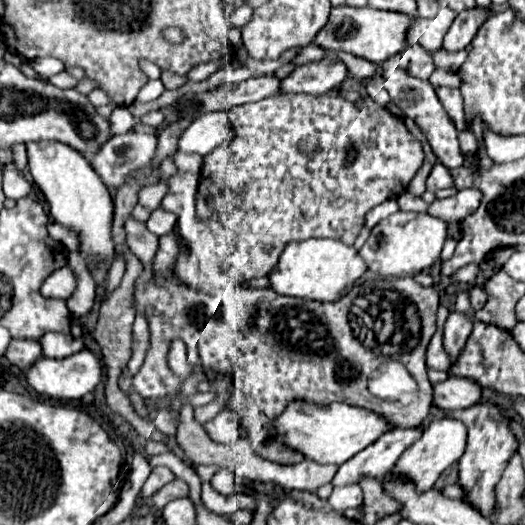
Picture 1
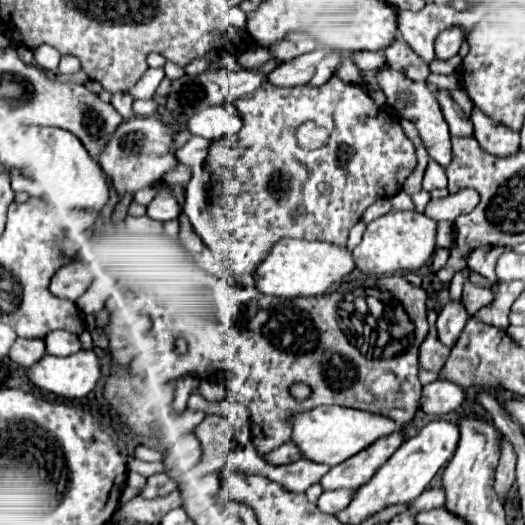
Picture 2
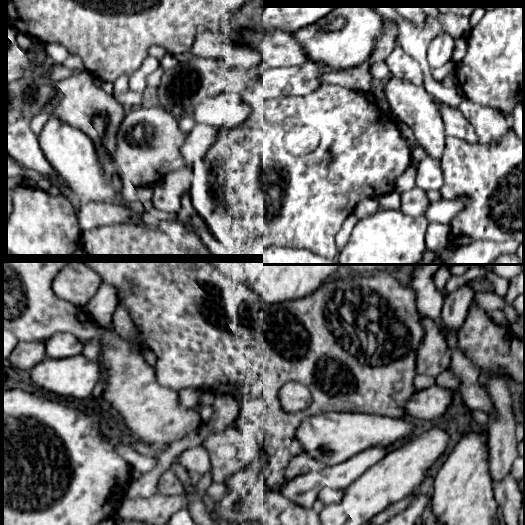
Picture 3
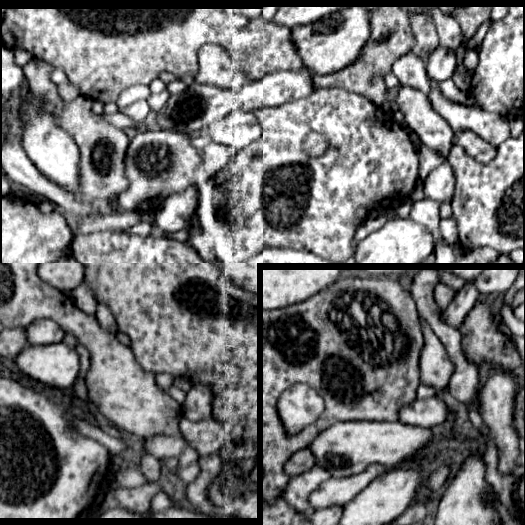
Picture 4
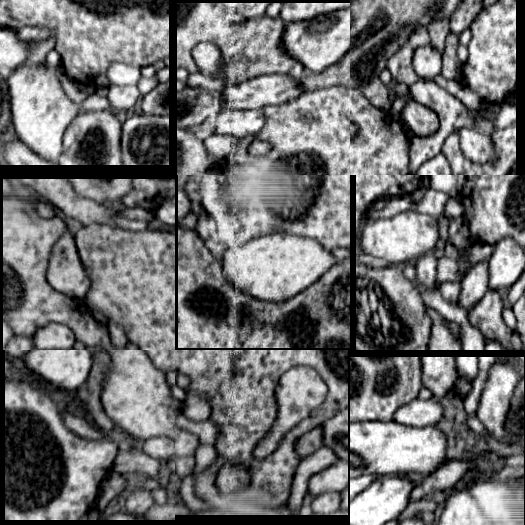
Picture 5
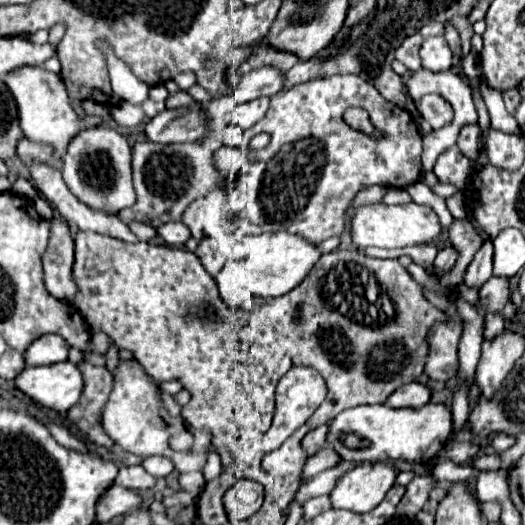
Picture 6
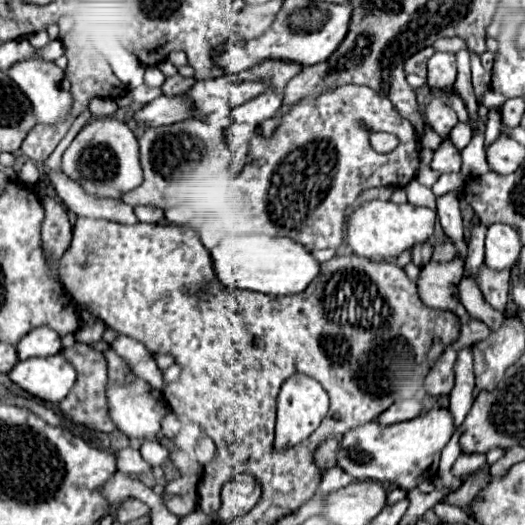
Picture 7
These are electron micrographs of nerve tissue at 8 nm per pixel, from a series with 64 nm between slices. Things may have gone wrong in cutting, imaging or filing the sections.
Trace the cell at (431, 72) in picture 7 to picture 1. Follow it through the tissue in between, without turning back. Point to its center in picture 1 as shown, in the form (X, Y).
(469, 23)

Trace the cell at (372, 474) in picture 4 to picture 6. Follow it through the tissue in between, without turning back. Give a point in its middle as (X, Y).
(323, 484)

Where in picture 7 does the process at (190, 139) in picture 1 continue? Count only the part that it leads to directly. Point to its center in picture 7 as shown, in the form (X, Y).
(255, 111)

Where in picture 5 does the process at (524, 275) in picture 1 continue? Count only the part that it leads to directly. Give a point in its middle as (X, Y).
(506, 267)

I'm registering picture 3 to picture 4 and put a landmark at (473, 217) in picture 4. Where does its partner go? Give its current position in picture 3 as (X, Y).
(469, 205)

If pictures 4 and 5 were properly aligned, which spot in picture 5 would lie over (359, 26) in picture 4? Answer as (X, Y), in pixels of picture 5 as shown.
(350, 21)

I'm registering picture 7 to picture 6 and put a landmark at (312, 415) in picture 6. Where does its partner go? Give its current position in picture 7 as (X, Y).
(315, 430)

